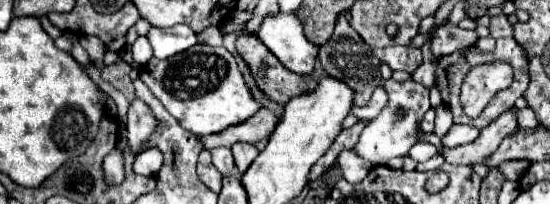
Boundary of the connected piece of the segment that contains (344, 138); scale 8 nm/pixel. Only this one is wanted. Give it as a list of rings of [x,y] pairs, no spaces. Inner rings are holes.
[[[357,123],[357,125],[353,125],[351,129],[341,131],[341,133],[337,135],[337,139],[333,141],[333,145],[327,149],[327,153],[313,165],[313,169],[311,169],[311,173],[309,173],[309,181],[319,179],[319,175],[321,175],[327,167],[331,167],[331,163],[337,159],[337,155],[339,155],[343,149],[353,149],[353,145],[357,143],[357,137],[361,135],[361,129],[363,129],[363,127],[365,127],[365,123]]]

